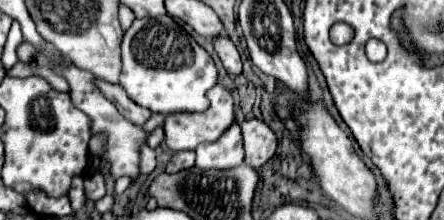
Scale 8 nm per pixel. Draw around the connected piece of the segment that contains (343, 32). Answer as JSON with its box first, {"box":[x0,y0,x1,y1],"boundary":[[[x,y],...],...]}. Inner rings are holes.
{"box":[330,22,354,46],"boundary":[[[336,22],[336,24],[330,28],[330,40],[332,40],[334,44],[338,44],[338,46],[352,42],[352,38],[354,38],[354,28],[348,26],[348,24],[344,24],[344,22]]]}

